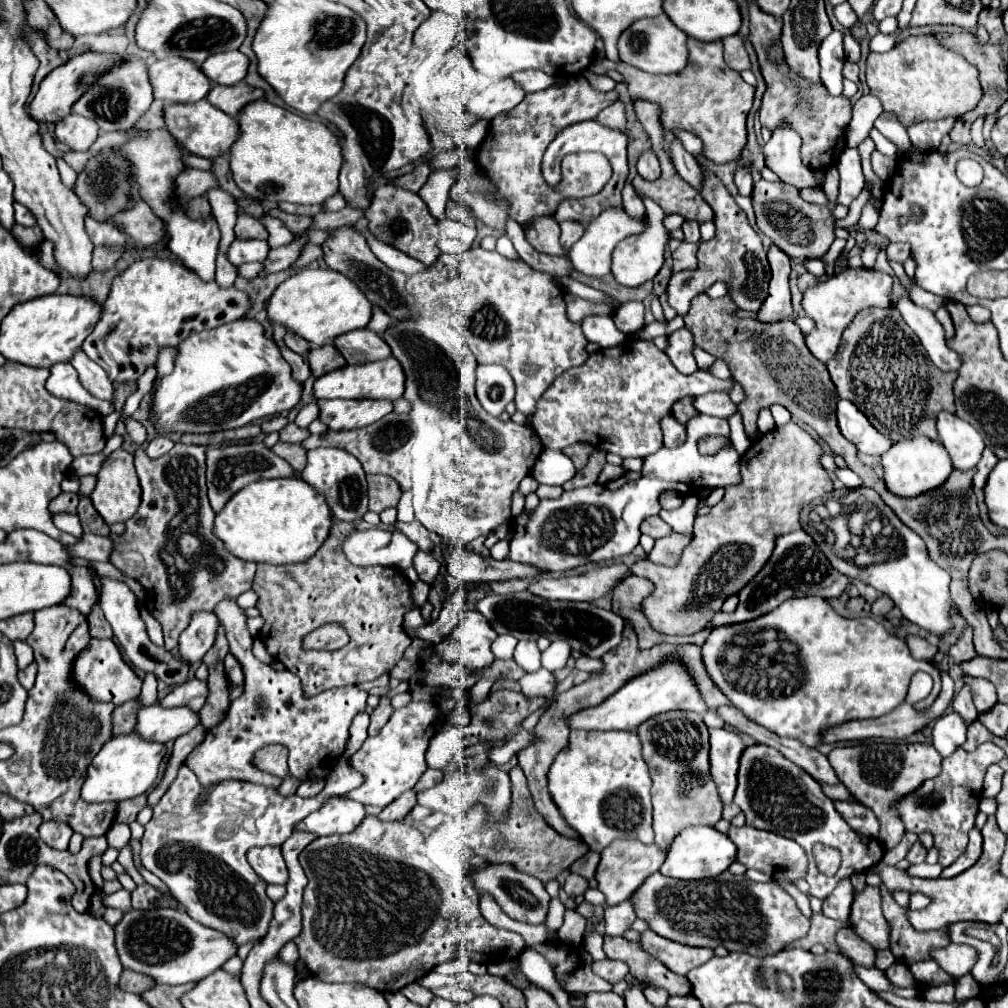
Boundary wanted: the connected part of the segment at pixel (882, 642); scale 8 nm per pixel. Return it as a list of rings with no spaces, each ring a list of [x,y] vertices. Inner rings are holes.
[[[816,596],[790,598],[774,612],[756,620],[716,628],[716,632],[710,632],[704,642],[702,654],[708,674],[738,710],[778,736],[796,738],[812,748],[818,746],[820,732],[832,724],[860,718],[880,718],[882,714],[892,712],[904,702],[914,672],[938,672],[932,662],[912,658],[906,642],[890,634],[874,618],[842,618],[824,598]]]

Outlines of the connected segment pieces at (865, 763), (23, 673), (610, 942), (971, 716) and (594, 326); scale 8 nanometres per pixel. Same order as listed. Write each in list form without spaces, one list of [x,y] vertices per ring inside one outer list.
[[[856,744],[834,748],[828,754],[828,760],[840,780],[848,788],[848,792],[864,806],[868,806],[876,818],[880,820],[880,836],[878,840],[884,846],[896,846],[904,834],[904,824],[900,816],[892,810],[900,796],[914,792],[920,788],[924,780],[936,778],[940,774],[942,756],[936,752],[932,744]]]
[[[32,662],[26,670],[20,670],[20,672],[18,672],[18,680],[20,680],[20,684],[22,684],[26,690],[30,690],[32,684],[34,684],[34,680],[36,680],[36,664]]]
[[[604,937],[603,950],[612,960],[626,962],[630,972],[636,980],[650,980],[658,988],[666,988],[670,994],[688,994],[690,984],[688,978],[674,974],[672,970],[664,968],[660,960],[646,954],[638,942],[628,942],[622,937]]]
[[[962,686],[962,688],[960,688],[960,692],[956,694],[952,706],[954,706],[954,710],[956,710],[960,716],[964,716],[964,722],[966,722],[966,724],[972,724],[972,722],[978,718],[978,712],[976,712],[974,702],[972,702],[972,692],[970,692],[968,686]]]
[[[590,316],[582,322],[582,332],[588,342],[596,342],[602,348],[622,344],[626,336],[614,326],[614,320],[608,316]]]

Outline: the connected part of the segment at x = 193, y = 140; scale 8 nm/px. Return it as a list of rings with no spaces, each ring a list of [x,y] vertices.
[[[200,100],[194,104],[170,104],[164,108],[166,128],[170,134],[190,152],[204,158],[218,158],[222,154],[230,152],[230,146],[238,140],[240,124],[236,118],[224,114],[216,106],[212,106],[208,100]]]

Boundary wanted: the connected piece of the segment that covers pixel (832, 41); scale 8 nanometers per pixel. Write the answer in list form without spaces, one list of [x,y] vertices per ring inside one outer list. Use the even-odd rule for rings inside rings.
[[[834,30],[830,36],[826,36],[824,42],[820,44],[818,56],[820,56],[820,68],[822,68],[820,72],[822,84],[828,88],[832,96],[840,96],[842,80],[844,80],[842,66],[846,62],[846,56],[842,50],[842,34]]]

